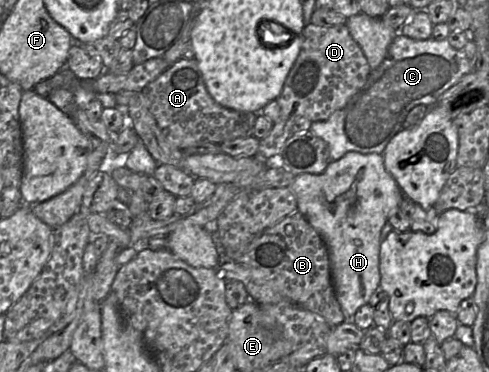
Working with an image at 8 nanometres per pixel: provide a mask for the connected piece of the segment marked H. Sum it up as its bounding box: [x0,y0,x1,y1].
[290,152,403,322]

